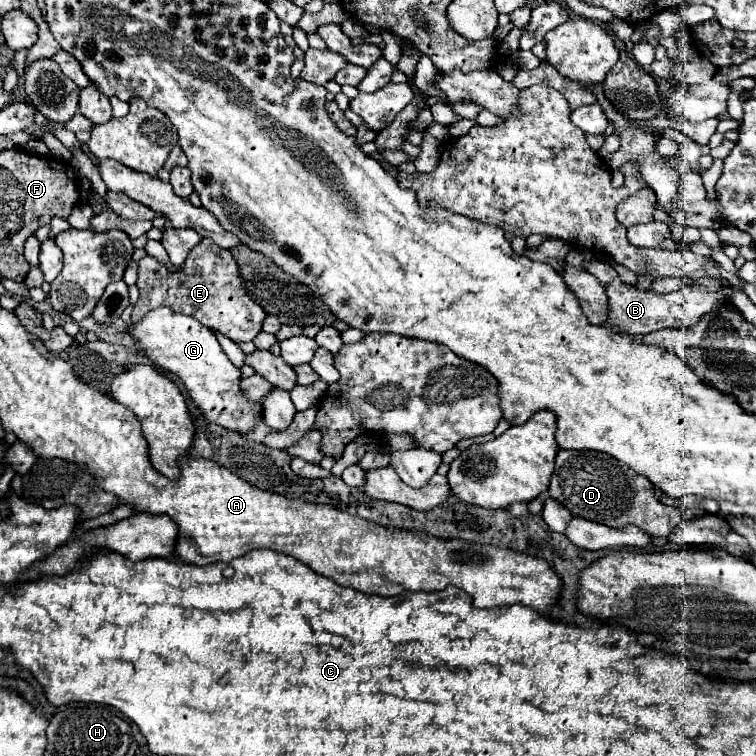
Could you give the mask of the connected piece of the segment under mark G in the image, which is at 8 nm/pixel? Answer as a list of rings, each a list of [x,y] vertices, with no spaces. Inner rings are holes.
[[[156,308],[146,314],[132,328],[136,348],[146,352],[160,368],[174,372],[188,388],[190,398],[202,410],[208,422],[216,422],[236,432],[250,432],[262,422],[262,404],[248,402],[244,390],[240,390],[242,372],[224,354],[216,334],[200,324],[194,316],[172,312],[170,308]]]

